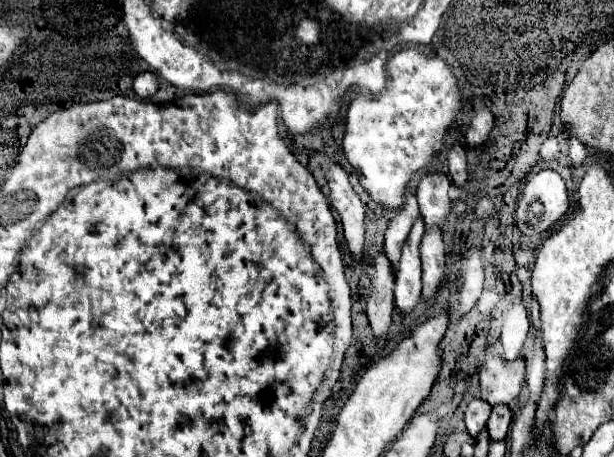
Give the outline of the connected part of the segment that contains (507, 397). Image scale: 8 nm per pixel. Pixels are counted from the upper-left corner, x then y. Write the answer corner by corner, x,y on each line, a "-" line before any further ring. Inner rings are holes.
499,355
487,357
479,369
481,397
491,405
511,403
525,383
525,359
505,361

